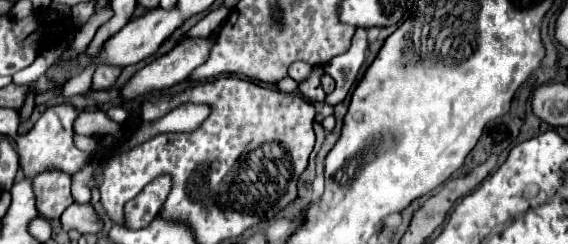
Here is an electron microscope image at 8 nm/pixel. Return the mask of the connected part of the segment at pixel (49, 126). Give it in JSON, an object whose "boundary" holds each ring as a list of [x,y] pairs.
{"boundary":[[[68,103],[48,107],[42,113],[42,117],[36,121],[36,125],[26,135],[20,135],[16,139],[18,155],[20,155],[20,167],[22,167],[26,177],[36,177],[38,173],[46,171],[48,167],[56,167],[60,171],[76,173],[76,169],[82,169],[90,161],[90,155],[78,151],[72,143],[72,135],[74,135],[72,121],[76,119],[76,115],[78,115],[78,111]]]}

